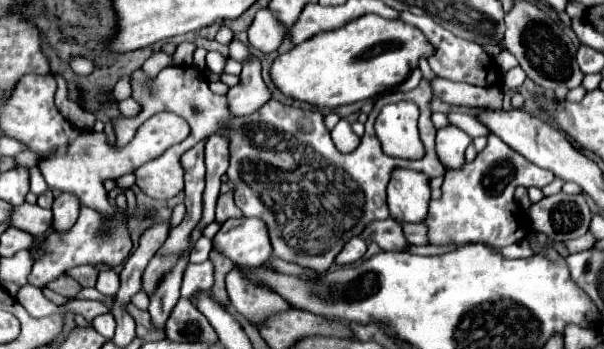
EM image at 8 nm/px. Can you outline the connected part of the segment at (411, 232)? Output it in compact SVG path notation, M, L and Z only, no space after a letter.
M398 221L398 223L402 225L402 231L404 231L404 237L408 243L412 243L412 245L426 245L428 243L428 233L426 233L424 223L402 223L402 221Z

